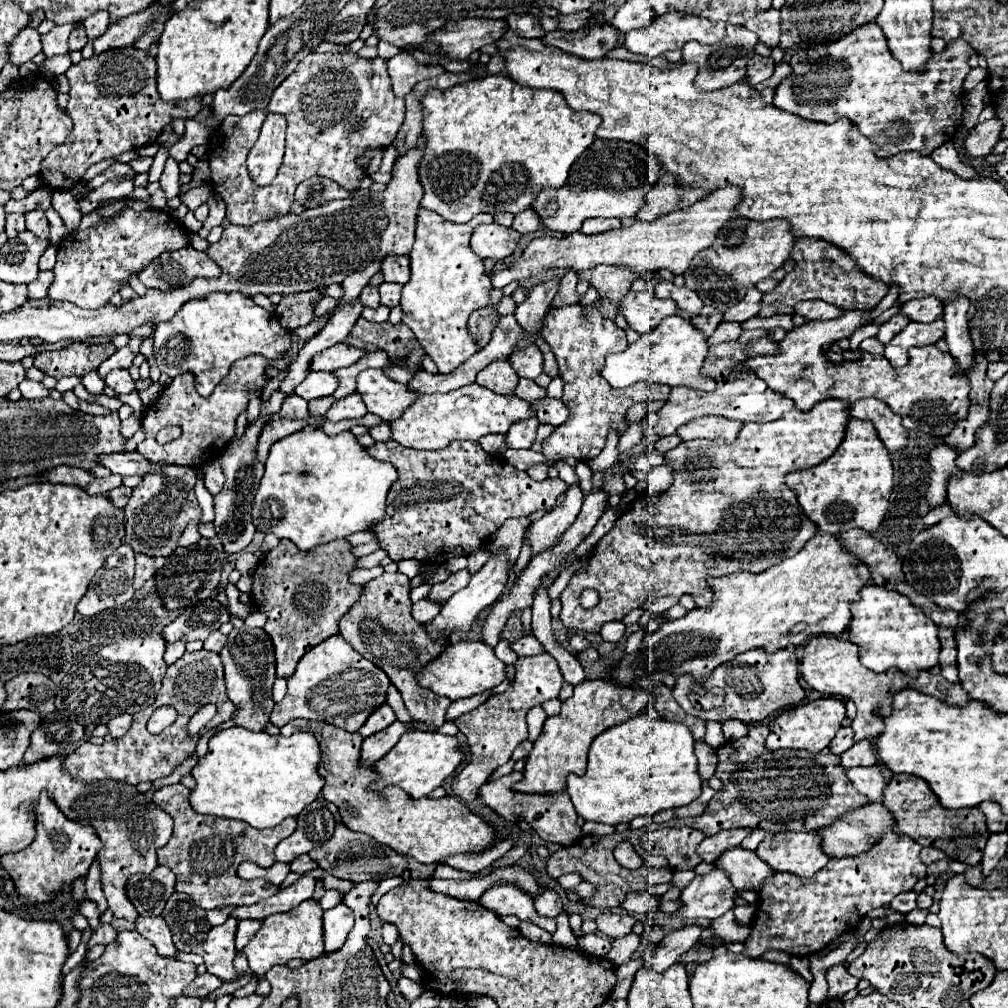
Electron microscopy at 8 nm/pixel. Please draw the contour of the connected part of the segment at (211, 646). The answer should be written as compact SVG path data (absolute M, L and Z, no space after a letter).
M212 632L208 636L208 640L204 642L204 650L212 650L212 652L220 652L226 644L226 636L222 632Z

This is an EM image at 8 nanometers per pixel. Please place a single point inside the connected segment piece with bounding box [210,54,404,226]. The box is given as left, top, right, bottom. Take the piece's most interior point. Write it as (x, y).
(336, 105)

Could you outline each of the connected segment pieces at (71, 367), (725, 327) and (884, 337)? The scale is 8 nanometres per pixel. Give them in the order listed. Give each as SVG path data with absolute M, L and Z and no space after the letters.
M72 344L70 348L58 352L40 352L34 358L34 366L46 376L78 376L82 378L90 370L96 370L106 358L116 352L114 344Z
M722 322L716 332L708 338L708 344L722 344L728 340L738 340L738 336L742 334L742 328L738 322Z
M902 314L892 316L886 324L880 326L880 332L878 332L876 338L878 338L882 344L888 344L898 332L902 332L902 330L908 326L908 322L910 322L910 320L906 320L906 316L902 316Z

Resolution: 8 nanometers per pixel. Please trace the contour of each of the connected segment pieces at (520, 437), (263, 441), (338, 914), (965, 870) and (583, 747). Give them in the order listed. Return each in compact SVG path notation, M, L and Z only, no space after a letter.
M526 418L526 420L518 420L514 426L510 426L506 440L510 448L530 448L534 444L536 438L536 428L538 428L538 420Z
M274 416L274 420L270 424L266 424L266 428L262 430L262 436L258 440L258 460L266 460L268 452L270 452L270 446L284 438L284 436L290 436L298 430L302 430L304 426L312 426L312 428L320 428L322 420L316 418L316 416L306 416L302 420L284 420L280 416Z
M342 902L324 912L324 950L336 952L344 946L348 932L352 930L354 914Z
M950 862L950 866L952 866L952 870L954 870L956 874L964 874L964 878L966 878L966 882L968 882L970 886L974 886L974 888L982 886L984 878L982 878L982 868L980 868L980 864L978 864L978 866L966 866L966 864L960 864L960 862Z
M584 680L574 686L574 694L562 704L558 716L550 716L544 722L542 734L534 742L532 752L526 758L524 778L512 786L514 792L524 794L558 794L566 790L566 776L582 776L586 770L586 756L592 740L604 730L622 724L638 716L652 702L652 692L622 688L612 680Z

